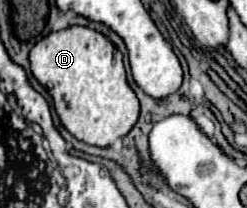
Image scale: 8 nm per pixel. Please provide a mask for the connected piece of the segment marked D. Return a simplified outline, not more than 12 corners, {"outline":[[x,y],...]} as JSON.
{"outline":[[89,27],[49,33],[33,77],[75,139],[137,123],[121,53]]}

